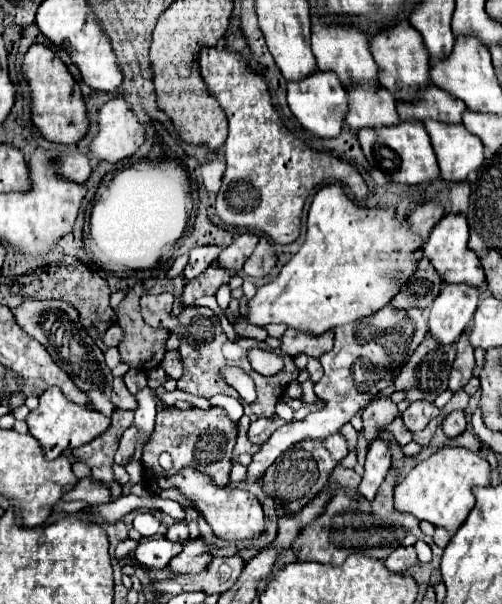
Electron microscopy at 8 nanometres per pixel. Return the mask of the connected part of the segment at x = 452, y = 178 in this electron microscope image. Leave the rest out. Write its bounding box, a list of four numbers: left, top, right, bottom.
[426,122,484,182]

